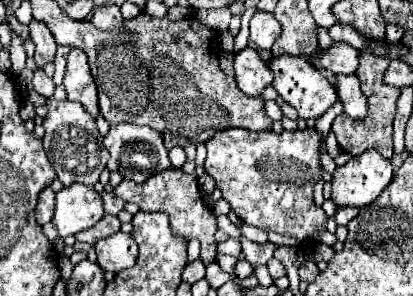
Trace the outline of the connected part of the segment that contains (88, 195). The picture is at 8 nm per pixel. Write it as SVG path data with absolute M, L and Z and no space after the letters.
M72 183L56 193L52 223L60 237L76 235L100 221L104 215L100 193L84 183Z

